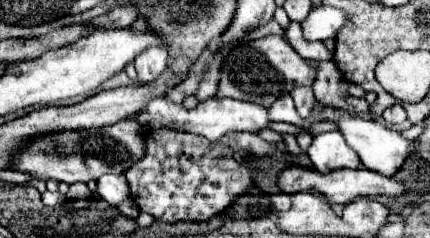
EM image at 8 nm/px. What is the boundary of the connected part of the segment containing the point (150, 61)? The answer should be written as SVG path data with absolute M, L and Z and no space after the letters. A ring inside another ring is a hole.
M151 47L147 51L143 51L137 59L135 59L135 69L137 69L137 77L141 83L151 83L155 81L169 63L169 53L167 47Z

